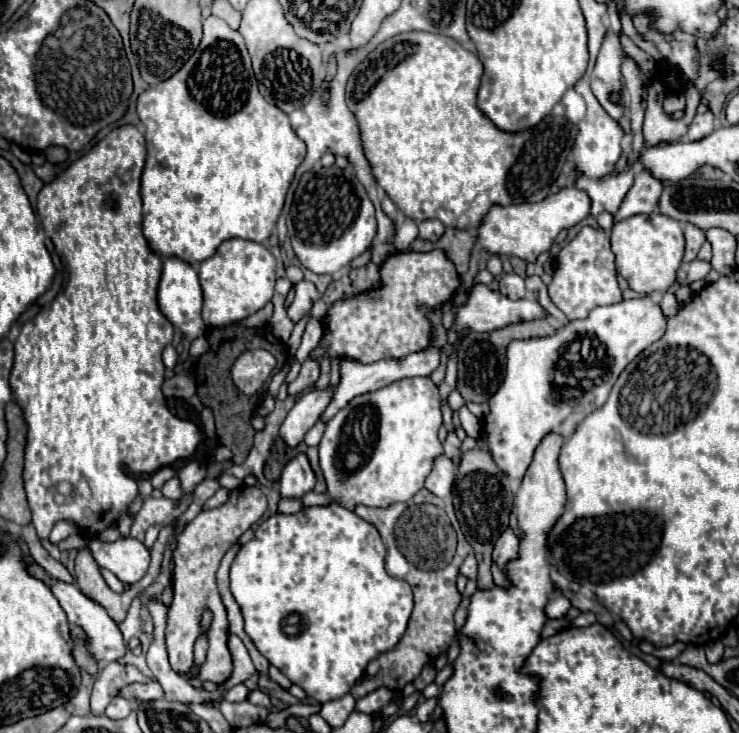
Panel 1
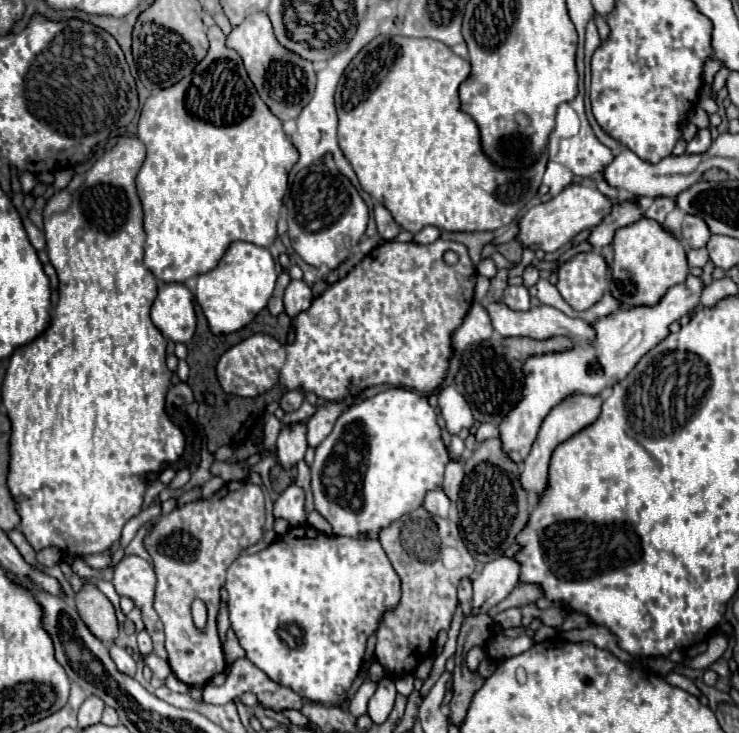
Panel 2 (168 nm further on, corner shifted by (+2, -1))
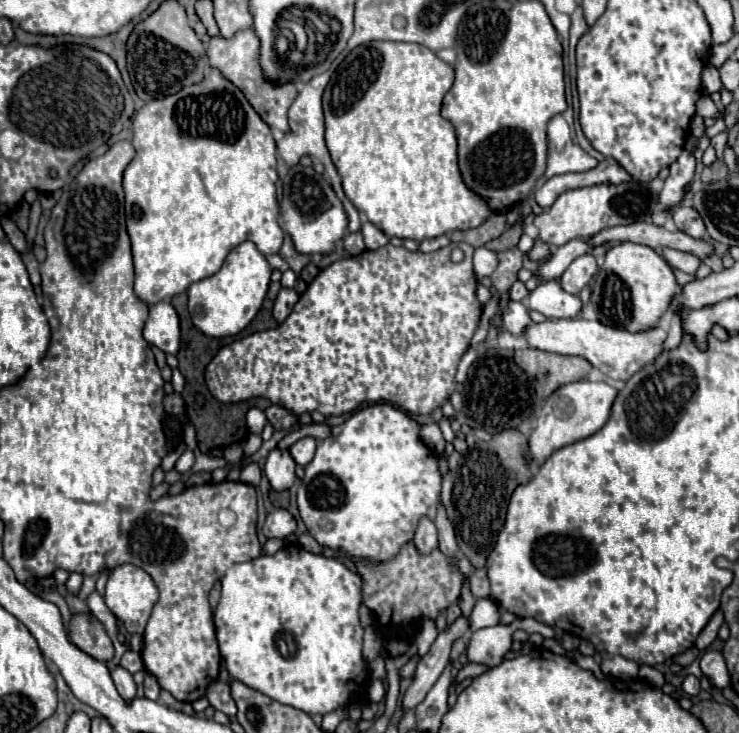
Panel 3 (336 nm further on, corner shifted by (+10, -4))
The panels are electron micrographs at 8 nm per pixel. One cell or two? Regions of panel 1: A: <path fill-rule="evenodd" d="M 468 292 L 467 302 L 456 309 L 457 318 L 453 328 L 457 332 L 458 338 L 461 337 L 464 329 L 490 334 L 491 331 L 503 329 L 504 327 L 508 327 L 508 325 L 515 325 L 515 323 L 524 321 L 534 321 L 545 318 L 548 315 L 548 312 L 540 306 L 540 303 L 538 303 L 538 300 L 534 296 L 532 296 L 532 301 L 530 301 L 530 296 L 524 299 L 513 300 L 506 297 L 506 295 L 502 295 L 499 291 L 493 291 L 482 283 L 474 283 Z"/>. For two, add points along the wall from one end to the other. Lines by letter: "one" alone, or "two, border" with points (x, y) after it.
A: one

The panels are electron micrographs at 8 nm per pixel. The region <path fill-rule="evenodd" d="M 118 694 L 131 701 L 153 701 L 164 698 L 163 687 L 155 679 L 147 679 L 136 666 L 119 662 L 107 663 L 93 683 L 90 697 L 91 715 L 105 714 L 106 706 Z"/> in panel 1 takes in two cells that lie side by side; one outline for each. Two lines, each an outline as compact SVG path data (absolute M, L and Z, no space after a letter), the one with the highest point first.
M119 662L107 663L93 683L90 697L91 715L105 714L106 706L120 694L121 689L134 683L145 683L147 677L136 666Z
M147 679L145 683L134 683L121 689L121 696L131 701L141 699L144 701L153 701L164 698L163 687L155 679Z

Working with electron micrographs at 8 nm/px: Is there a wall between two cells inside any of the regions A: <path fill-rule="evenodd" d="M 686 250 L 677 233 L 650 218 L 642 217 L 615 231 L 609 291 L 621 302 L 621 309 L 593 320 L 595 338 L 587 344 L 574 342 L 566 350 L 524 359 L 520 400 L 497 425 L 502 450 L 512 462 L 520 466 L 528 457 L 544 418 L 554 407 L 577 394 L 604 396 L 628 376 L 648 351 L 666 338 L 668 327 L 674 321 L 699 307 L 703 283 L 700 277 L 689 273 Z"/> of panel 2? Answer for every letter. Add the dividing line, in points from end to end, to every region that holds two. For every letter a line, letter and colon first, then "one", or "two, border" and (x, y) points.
A: two, border (689, 273), (683, 281), (672, 285), (655, 303), (633, 305), (621, 309)

